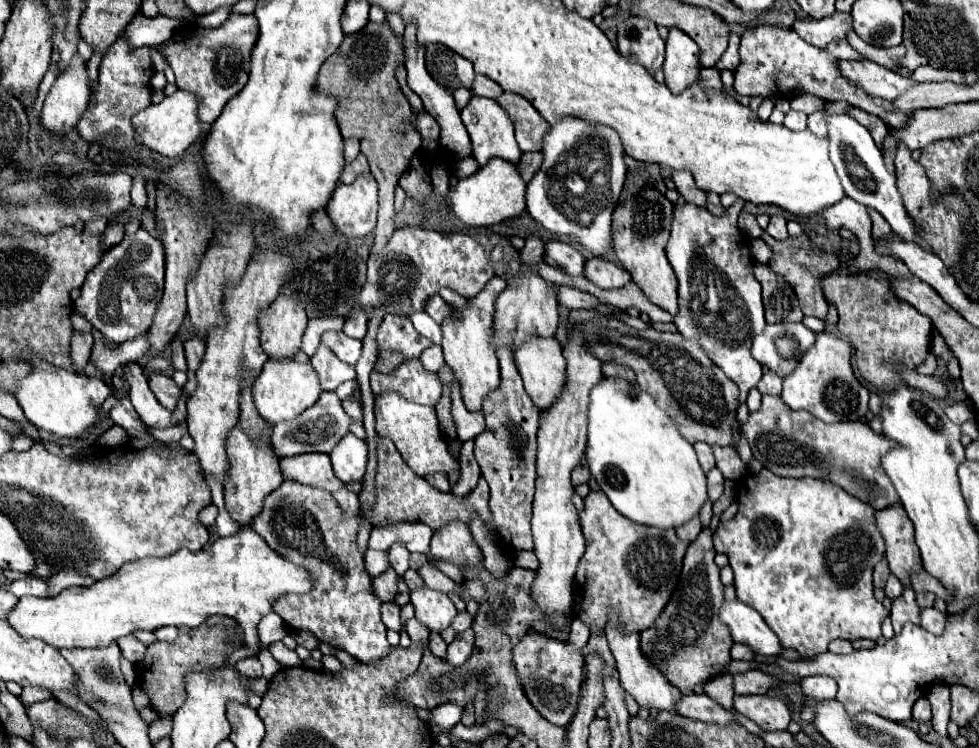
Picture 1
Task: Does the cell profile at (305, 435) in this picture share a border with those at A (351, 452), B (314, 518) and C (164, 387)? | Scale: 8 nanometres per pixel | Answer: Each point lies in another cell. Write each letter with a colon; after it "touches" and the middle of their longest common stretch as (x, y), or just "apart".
A: touches (338, 442)
B: apart
C: apart

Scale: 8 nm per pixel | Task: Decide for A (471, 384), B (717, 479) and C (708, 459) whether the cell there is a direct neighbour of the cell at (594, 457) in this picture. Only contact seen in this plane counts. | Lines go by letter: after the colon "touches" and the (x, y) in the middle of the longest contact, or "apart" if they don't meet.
A: apart
B: touches (706, 485)
C: touches (697, 459)

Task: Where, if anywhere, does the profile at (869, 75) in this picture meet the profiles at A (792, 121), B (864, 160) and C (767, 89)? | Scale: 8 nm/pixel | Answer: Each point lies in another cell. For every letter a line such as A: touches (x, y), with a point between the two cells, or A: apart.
A: apart
B: apart
C: touches (856, 86)

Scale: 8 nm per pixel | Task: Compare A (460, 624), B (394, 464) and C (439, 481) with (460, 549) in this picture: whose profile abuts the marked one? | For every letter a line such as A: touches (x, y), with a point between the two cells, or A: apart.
A: apart
B: touches (452, 521)
C: apart

